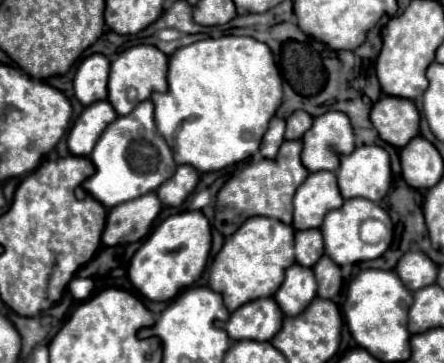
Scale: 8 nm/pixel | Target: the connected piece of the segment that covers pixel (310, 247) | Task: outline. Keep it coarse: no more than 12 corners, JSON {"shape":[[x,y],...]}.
{"shape":[[321,230],[295,232],[295,258],[311,268],[323,256]]}

